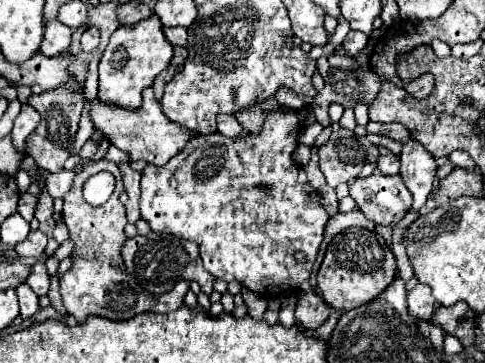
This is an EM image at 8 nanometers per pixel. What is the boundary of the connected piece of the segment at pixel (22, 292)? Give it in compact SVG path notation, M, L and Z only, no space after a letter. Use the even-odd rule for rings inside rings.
M24 283L24 285L20 285L18 289L16 289L16 293L18 293L18 299L20 299L20 315L26 319L26 317L32 317L38 309L40 309L40 305L38 305L38 295Z

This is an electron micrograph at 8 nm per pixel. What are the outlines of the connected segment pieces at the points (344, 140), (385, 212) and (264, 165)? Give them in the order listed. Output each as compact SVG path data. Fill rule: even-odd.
M348 129L334 131L330 135L330 139L320 147L320 171L324 173L326 183L330 187L336 187L340 183L354 181L366 163L376 163L376 159L378 159L378 147L376 145L388 148L397 156L402 151L402 144L400 142L385 136L367 134L366 137L358 137L354 131L348 131Z
M378 169L366 179L350 183L356 207L378 225L396 225L412 207L412 195L400 175L384 175Z
M288 109L286 113L268 113L264 129L258 135L246 133L240 139L222 139L220 133L194 135L190 145L180 153L184 159L178 167L176 157L172 157L162 167L146 165L142 171L142 219L148 221L150 229L156 233L196 241L200 245L204 269L216 279L226 283L238 281L262 297L280 297L288 291L300 289L310 279L330 215L322 207L318 193L308 183L304 169L292 159L298 135L300 119L294 109ZM294 251L304 251L308 261L300 265L294 259Z

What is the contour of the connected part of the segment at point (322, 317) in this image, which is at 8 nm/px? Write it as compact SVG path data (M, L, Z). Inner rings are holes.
M302 291L302 295L298 297L296 319L302 323L304 329L316 331L324 321L328 321L330 313L332 309L314 291Z

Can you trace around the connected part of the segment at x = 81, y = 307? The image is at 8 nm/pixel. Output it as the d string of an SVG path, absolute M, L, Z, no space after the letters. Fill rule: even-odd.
M102 159L98 163L84 165L84 169L76 173L72 181L72 189L64 195L62 217L70 231L70 239L76 243L76 247L72 253L74 267L62 275L60 293L62 293L62 301L64 301L68 315L74 315L78 323L86 321L86 317L90 315L98 315L106 319L132 319L134 315L140 315L146 311L170 313L182 307L184 295L190 289L190 281L178 281L172 291L160 293L160 295L146 293L146 291L134 291L134 283L130 281L130 275L126 273L126 267L122 265L122 257L118 253L118 249L126 241L126 235L122 229L126 225L126 211L124 211L124 205L118 201L118 195L122 191L124 191L124 185L122 185L122 175L120 175L118 165ZM100 171L110 171L114 175L116 189L104 205L92 207L84 201L82 187L86 179L90 177L90 173L100 173Z

